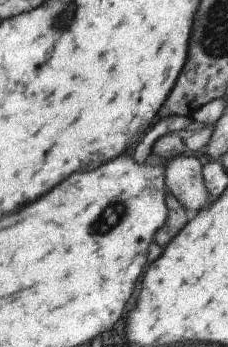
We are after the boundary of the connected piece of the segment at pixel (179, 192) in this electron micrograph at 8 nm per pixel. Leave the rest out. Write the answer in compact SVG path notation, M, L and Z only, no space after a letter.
M191 154L176 155L164 162L164 179L166 190L190 211L200 211L208 207L212 197L206 191L202 179L203 166Z

